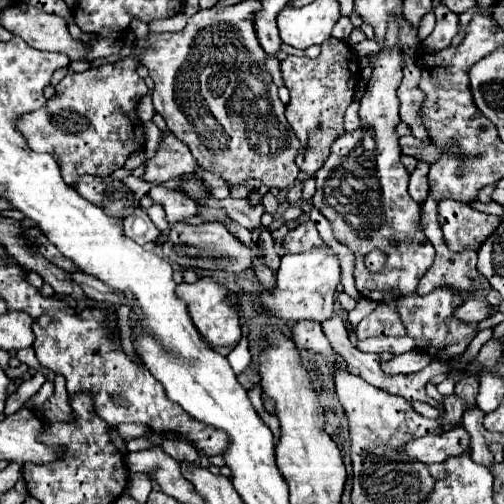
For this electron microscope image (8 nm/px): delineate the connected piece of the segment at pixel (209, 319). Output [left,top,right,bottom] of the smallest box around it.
[177,277,241,347]

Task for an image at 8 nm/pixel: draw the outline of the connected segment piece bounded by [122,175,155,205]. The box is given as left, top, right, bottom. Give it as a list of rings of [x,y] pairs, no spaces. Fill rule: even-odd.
[[[130,175],[124,179],[122,182],[127,185],[127,187],[133,192],[135,195],[135,204],[139,205],[140,199],[148,192],[151,188],[155,186],[155,183],[149,183],[147,181],[143,181],[143,179],[139,177],[134,177]]]

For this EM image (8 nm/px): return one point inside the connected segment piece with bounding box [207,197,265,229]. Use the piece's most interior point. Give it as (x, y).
(240, 209)

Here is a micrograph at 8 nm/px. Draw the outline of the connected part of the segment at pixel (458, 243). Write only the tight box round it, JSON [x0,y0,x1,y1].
[439,199,501,251]

